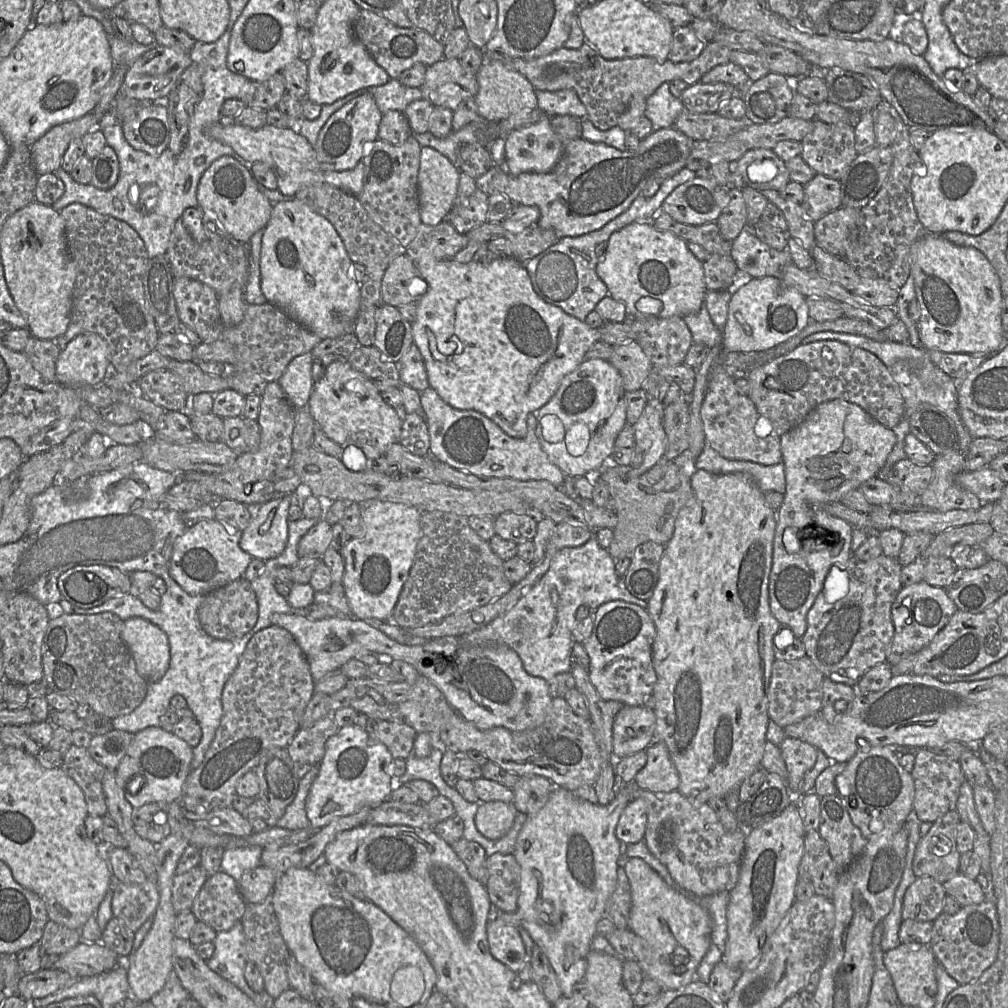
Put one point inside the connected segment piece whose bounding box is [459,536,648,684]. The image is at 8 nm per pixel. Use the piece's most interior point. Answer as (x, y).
(539, 627)

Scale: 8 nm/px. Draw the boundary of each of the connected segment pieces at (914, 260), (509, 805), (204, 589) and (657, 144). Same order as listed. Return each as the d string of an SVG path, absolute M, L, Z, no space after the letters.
M927 233L910 249L910 275L914 278L916 299L921 310L919 337L926 350L944 353L993 355L1005 343L1002 331L1004 295L1000 279L986 256L973 247L958 246L940 234Z
M513 802L480 803L474 819L475 826L485 838L497 840L512 828L517 813Z
M217 519L201 520L176 538L169 565L170 575L190 595L206 595L217 588L243 578L253 557L240 548L241 536L242 531L231 529Z
M674 127L653 131L640 141L635 151L620 151L604 143L593 143L579 138L564 145L561 157L551 171L542 174L526 172L512 175L504 167L494 166L487 177L480 181L480 188L487 195L504 194L514 205L537 206L540 217L536 224L539 227L553 230L559 238L577 237L599 230L626 211L648 182L663 181L685 168L692 144L691 138Z

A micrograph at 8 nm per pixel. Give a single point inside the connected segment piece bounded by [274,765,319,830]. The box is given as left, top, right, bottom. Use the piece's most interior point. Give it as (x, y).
(295, 818)

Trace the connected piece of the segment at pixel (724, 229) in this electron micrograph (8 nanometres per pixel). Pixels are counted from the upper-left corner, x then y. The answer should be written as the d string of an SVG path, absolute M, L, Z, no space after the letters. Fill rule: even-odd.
M729 189L727 205L715 222L721 236L729 242L747 225L747 207L741 189Z

